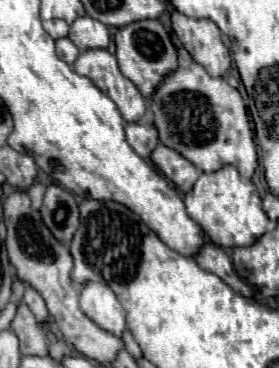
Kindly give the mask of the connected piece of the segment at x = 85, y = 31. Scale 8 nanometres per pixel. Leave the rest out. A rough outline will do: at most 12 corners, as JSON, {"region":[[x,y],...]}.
{"region":[[90,16],[74,20],[68,38],[84,52],[108,48],[108,26]]}

